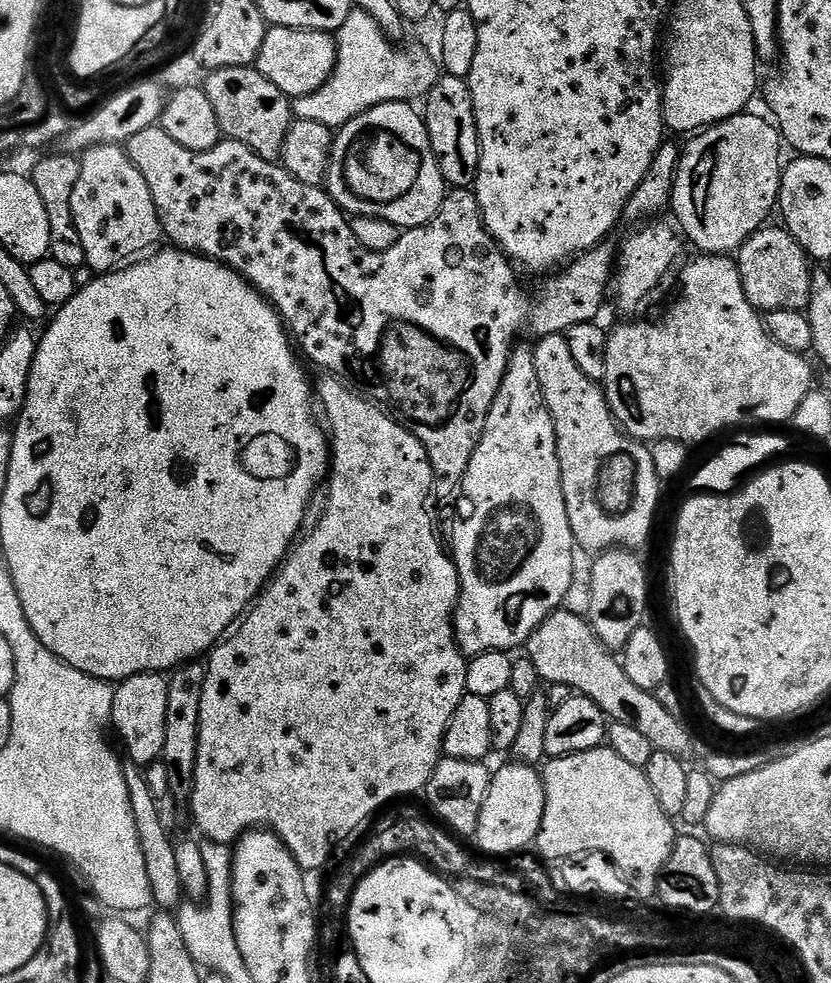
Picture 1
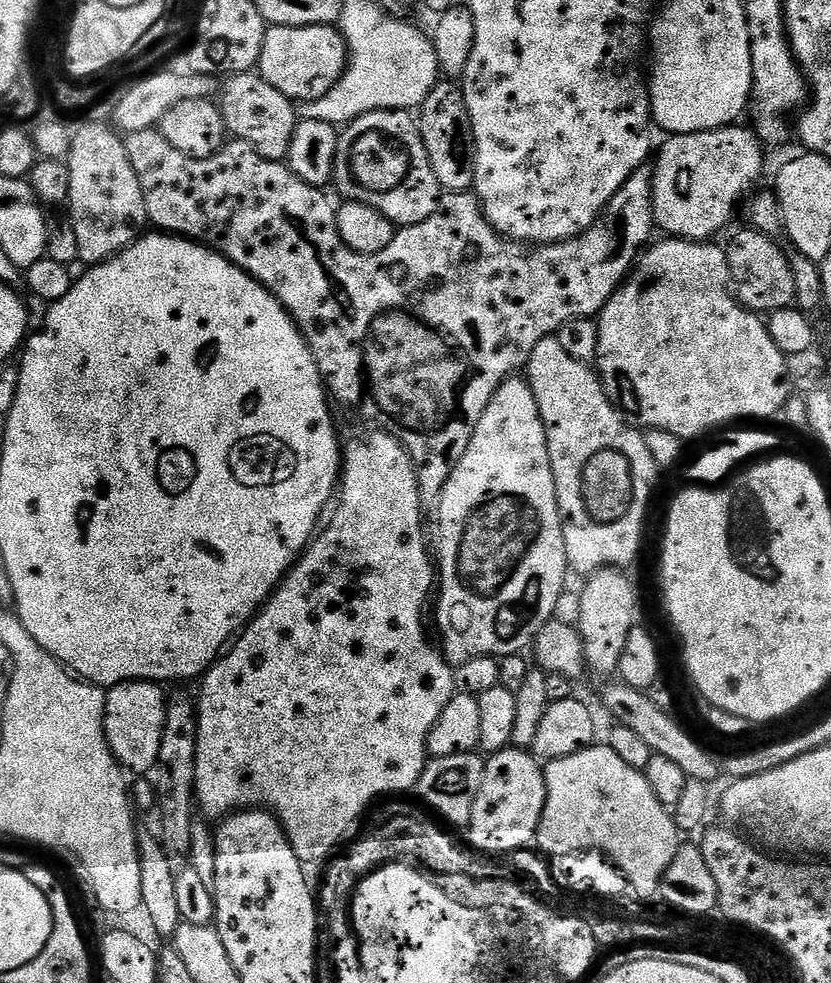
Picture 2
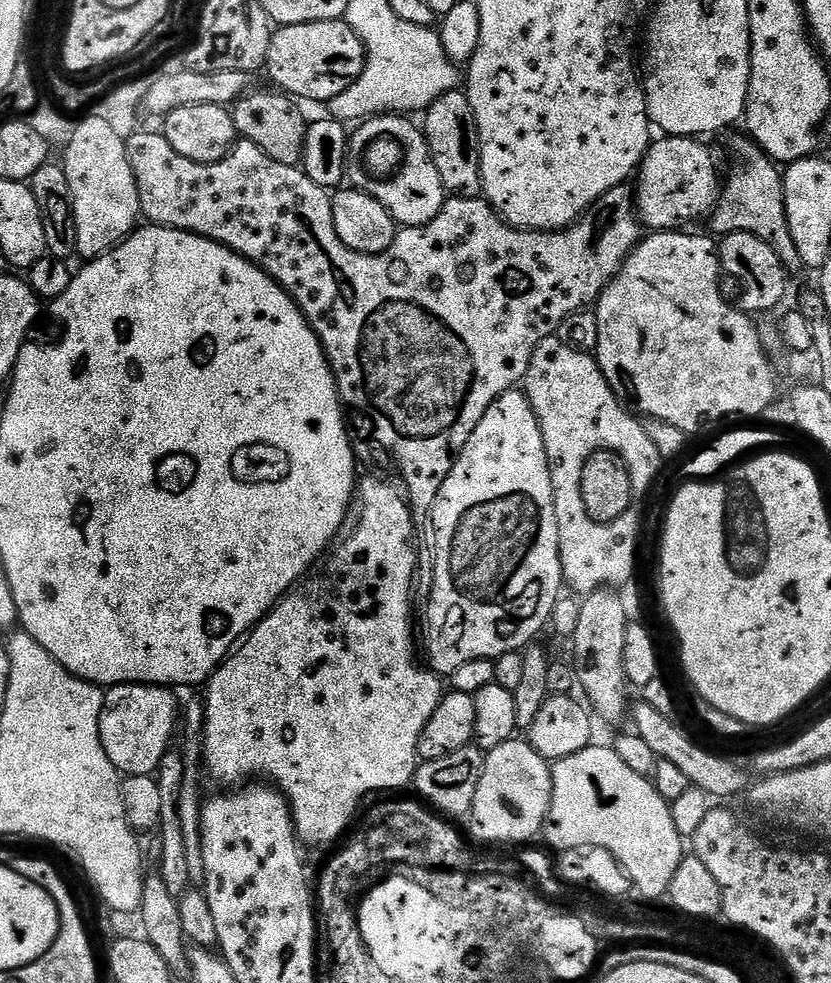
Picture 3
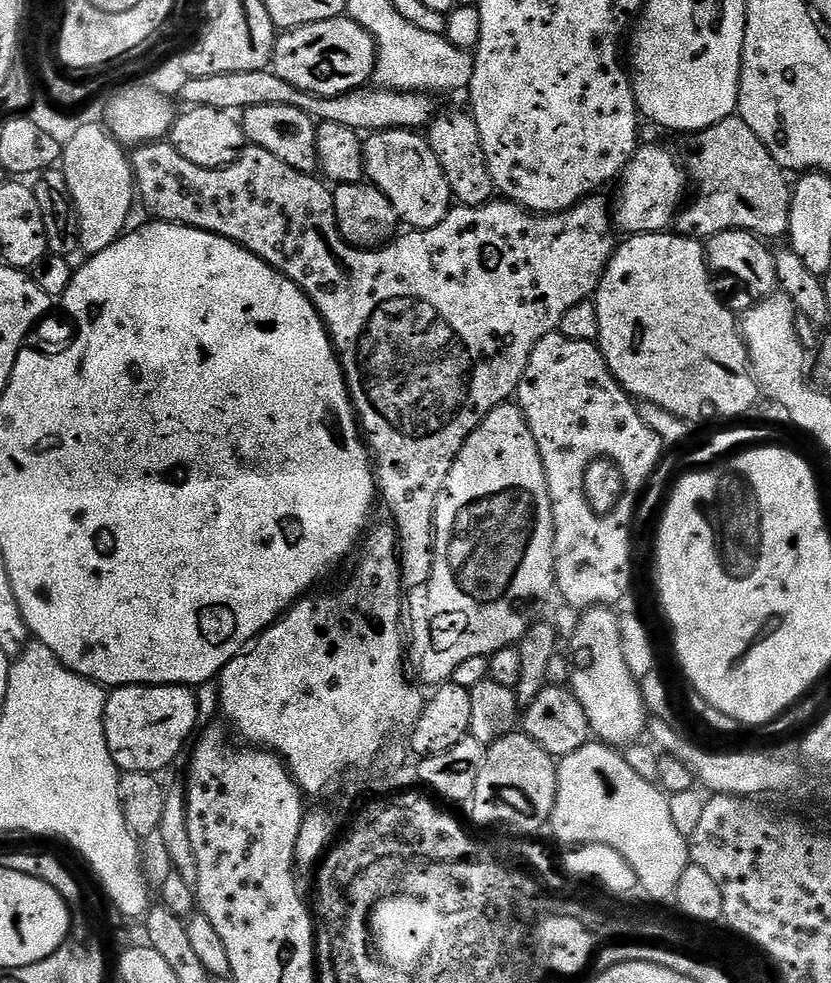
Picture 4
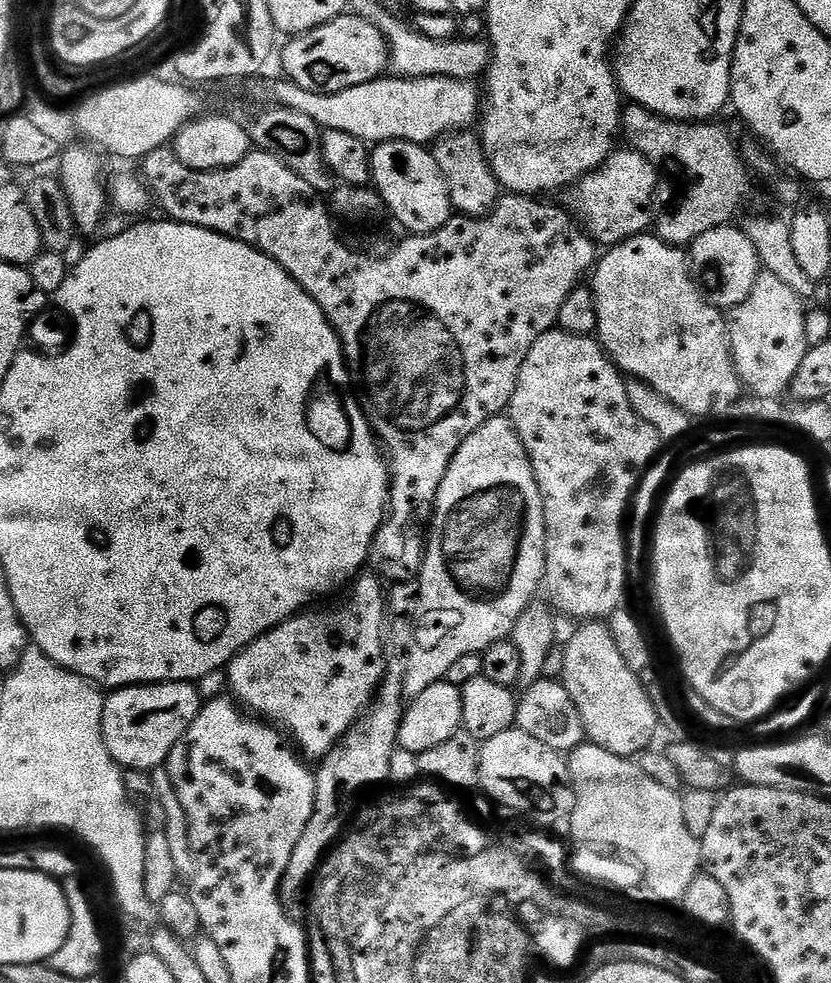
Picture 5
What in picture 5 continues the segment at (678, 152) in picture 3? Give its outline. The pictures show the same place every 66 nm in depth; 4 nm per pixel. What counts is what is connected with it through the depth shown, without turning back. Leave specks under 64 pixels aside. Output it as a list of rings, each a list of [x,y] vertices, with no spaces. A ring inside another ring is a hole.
[[[635,150],[628,152],[613,151],[607,162],[600,168],[595,168],[586,174],[577,184],[567,189],[567,207],[582,221],[582,227],[597,245],[611,246],[629,240],[631,236],[647,233],[653,227],[652,203],[656,200],[656,172],[657,165],[653,164],[647,156]]]

